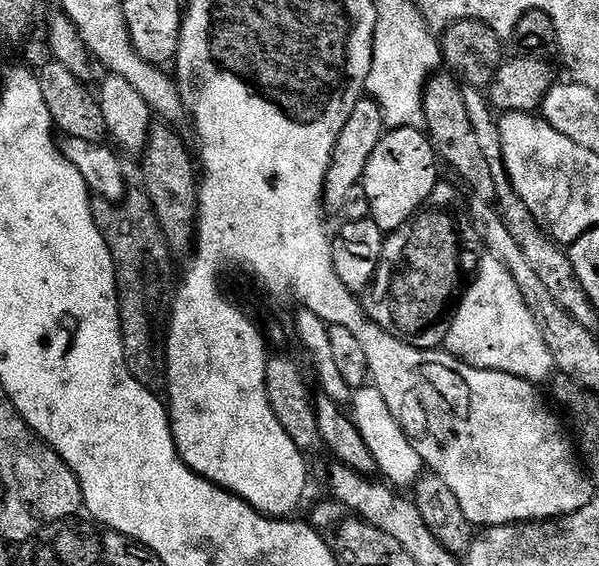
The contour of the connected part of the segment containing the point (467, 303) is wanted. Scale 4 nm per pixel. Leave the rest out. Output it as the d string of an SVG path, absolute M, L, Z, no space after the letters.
M489 255L483 256L476 276L462 294L462 301L454 313L454 322L446 336L444 349L474 369L495 369L508 375L516 375L531 383L546 380L549 382L555 372L552 355L544 343L532 311L528 311L528 303L524 303L524 295L520 295L520 287L516 287L516 279L512 279L508 267L504 267L500 259Z

